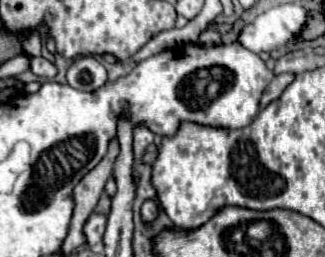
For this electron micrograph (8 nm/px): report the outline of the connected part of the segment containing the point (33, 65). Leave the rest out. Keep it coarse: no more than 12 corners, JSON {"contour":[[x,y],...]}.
{"contour":[[30,57],[34,75],[52,79],[56,67],[48,59]]}

